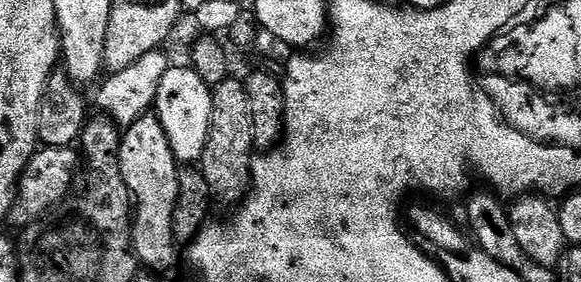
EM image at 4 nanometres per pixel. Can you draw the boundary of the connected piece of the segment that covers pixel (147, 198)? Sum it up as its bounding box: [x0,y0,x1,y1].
[119,111,181,265]

